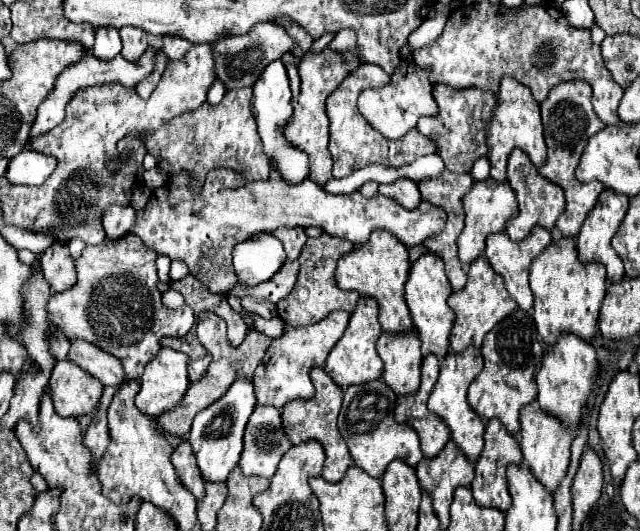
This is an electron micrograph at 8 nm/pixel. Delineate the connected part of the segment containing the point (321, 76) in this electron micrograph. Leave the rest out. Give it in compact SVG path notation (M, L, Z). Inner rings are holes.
M324 49L320 55L304 53L302 63L298 67L300 79L302 79L302 93L298 99L292 99L294 113L284 125L284 137L304 153L308 153L310 159L310 179L318 185L326 185L332 179L332 157L328 151L329 144L329 119L326 117L326 97L342 83L342 79L360 65L358 51L352 49L348 53L336 53L330 49Z

